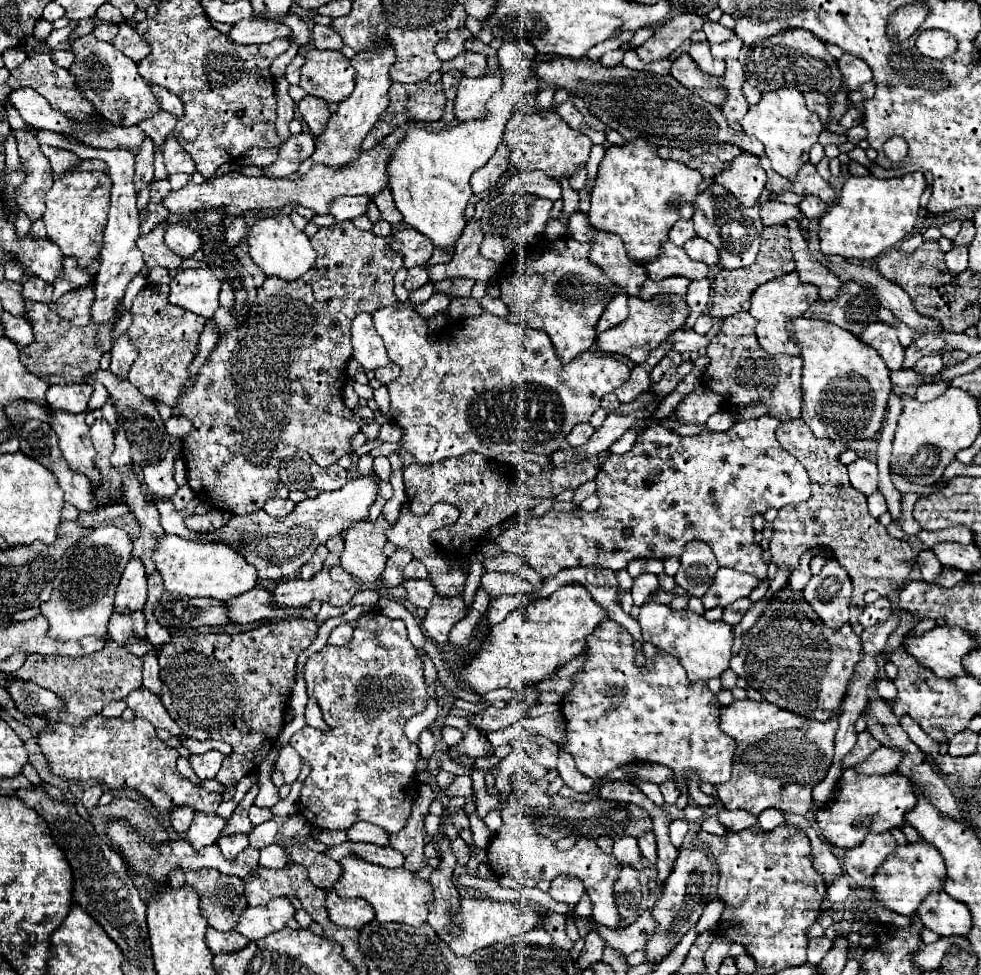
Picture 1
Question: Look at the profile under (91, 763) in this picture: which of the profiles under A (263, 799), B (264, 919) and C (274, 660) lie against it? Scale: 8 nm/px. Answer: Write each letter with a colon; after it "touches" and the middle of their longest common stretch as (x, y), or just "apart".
A: apart
B: apart
C: touches (220, 782)

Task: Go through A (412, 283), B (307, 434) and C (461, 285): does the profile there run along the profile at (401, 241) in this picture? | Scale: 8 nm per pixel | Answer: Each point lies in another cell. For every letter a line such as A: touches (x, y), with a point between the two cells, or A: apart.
A: touches (416, 266)
B: touches (398, 254)
C: apart

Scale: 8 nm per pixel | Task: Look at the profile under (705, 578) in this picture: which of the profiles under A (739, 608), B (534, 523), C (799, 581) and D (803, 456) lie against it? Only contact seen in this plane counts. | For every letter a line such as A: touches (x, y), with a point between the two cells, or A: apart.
A: apart
B: touches (703, 542)
C: apart
D: apart

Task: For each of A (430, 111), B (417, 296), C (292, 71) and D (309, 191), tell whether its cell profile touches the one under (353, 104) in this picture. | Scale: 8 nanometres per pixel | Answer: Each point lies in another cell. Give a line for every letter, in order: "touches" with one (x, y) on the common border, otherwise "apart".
A: touches (378, 118)
B: apart
C: apart
D: touches (339, 166)

